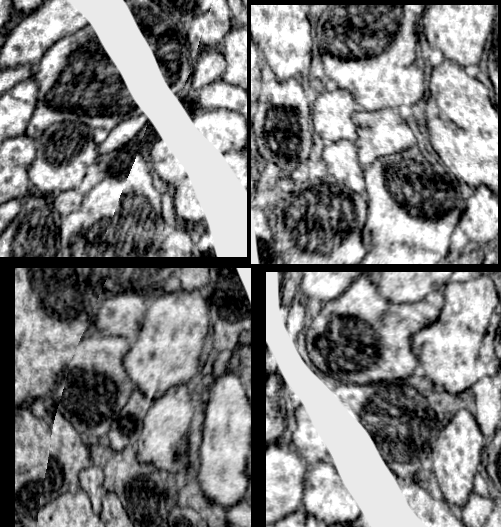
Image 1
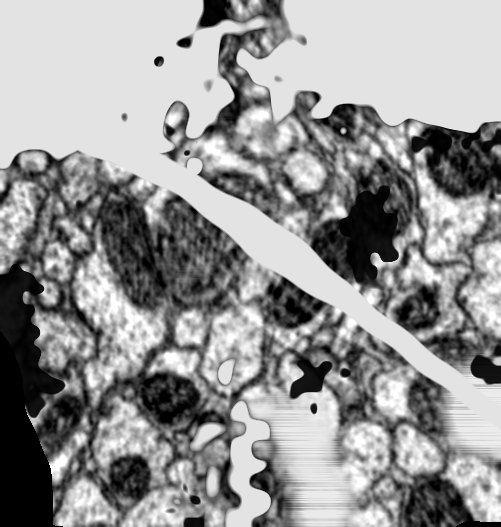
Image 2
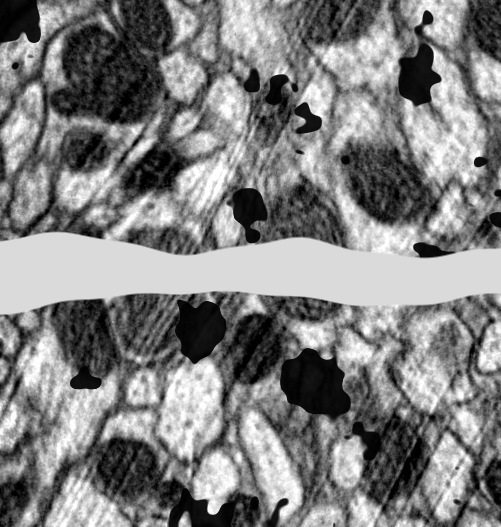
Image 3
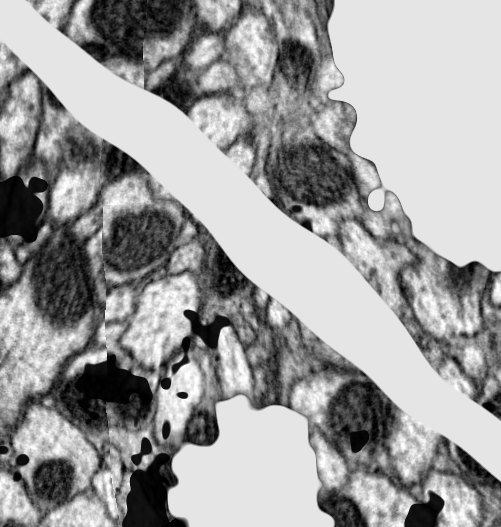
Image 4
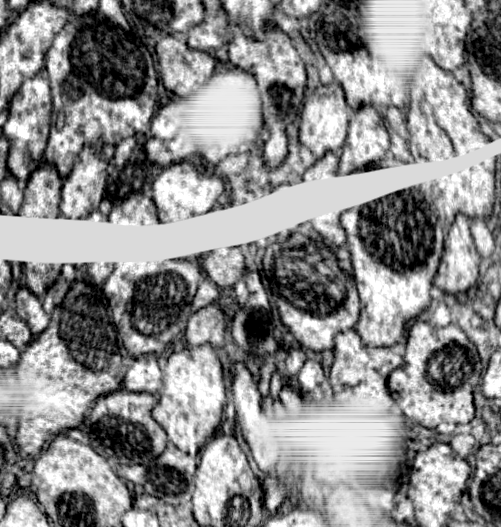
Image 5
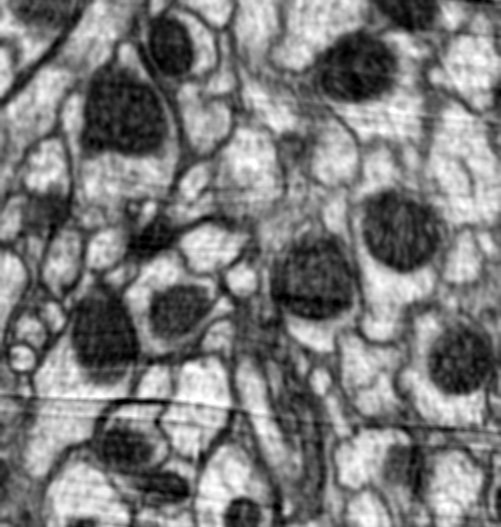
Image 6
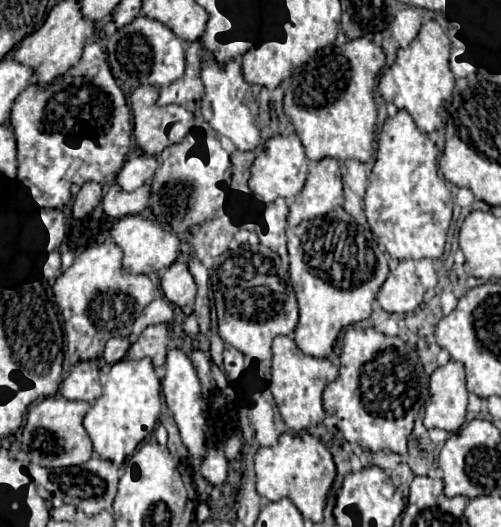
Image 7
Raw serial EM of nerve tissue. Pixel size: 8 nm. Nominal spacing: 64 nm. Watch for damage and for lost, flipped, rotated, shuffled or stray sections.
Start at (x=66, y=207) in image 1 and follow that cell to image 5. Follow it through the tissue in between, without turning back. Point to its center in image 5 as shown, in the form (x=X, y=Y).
(x=100, y=268)

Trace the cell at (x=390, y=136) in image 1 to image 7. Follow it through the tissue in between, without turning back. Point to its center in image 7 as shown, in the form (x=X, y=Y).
(x=324, y=192)

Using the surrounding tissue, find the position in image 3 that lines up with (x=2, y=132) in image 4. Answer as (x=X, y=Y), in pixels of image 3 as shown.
(x=4, y=140)

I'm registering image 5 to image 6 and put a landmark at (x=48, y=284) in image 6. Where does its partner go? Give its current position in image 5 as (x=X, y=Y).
(x=29, y=284)

